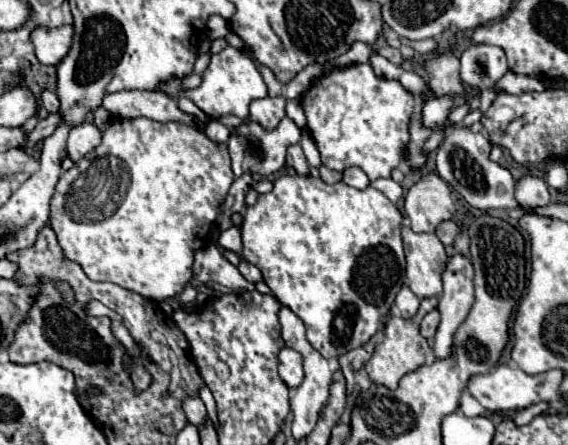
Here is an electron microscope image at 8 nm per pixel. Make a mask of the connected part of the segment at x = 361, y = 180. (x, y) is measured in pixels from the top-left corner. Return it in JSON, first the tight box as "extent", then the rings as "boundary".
{"extent":[344,167,370,189],"boundary":[[[348,167],[344,169],[344,183],[356,189],[366,189],[370,185],[370,179],[366,177],[366,173],[360,167]]]}

